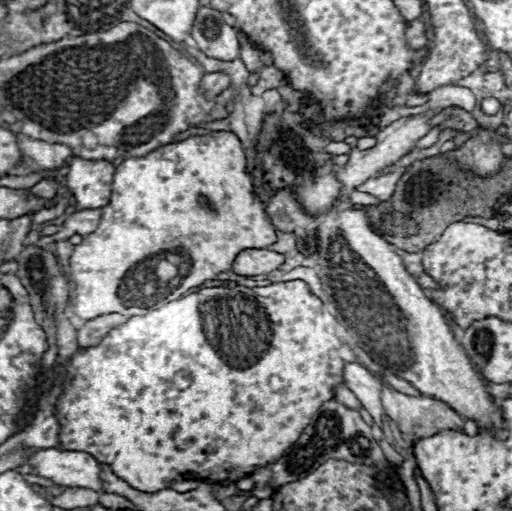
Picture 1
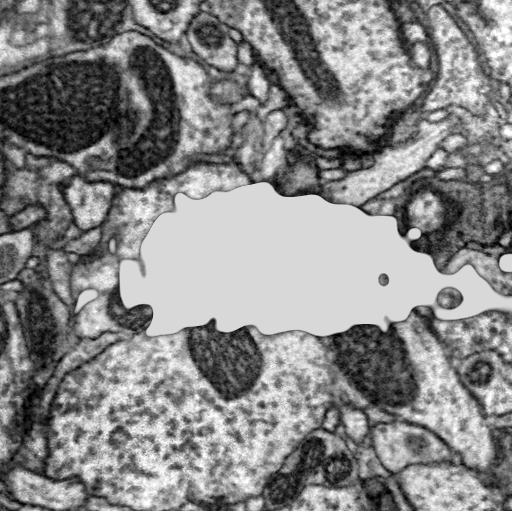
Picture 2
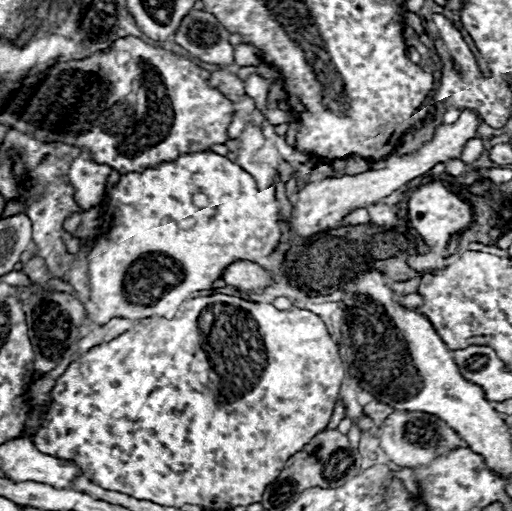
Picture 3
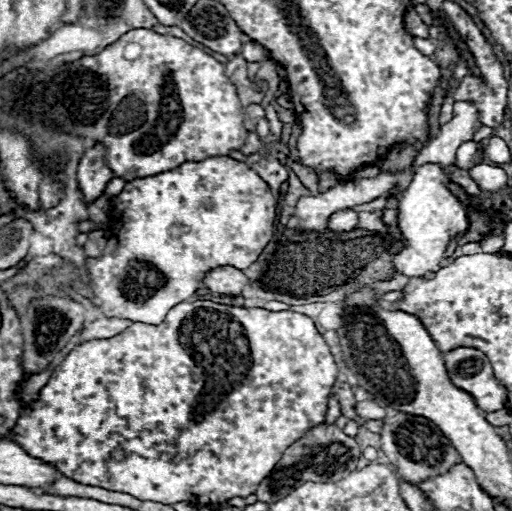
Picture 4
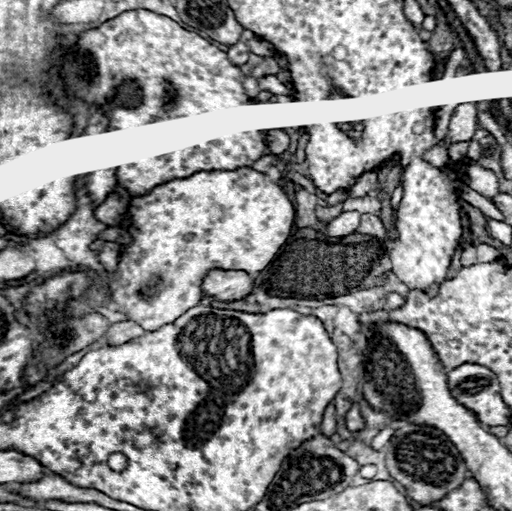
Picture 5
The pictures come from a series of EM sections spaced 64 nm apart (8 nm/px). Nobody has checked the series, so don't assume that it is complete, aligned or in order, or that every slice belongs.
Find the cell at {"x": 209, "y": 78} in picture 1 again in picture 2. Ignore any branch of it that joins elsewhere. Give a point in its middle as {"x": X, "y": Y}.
{"x": 228, "y": 91}

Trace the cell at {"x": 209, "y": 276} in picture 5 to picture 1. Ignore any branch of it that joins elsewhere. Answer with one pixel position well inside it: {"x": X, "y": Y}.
{"x": 252, "y": 262}

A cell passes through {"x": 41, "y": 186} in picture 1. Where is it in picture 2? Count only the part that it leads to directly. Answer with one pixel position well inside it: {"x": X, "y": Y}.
{"x": 20, "y": 220}

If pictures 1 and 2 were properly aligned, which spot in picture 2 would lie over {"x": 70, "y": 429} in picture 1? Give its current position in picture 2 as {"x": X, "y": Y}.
{"x": 64, "y": 455}

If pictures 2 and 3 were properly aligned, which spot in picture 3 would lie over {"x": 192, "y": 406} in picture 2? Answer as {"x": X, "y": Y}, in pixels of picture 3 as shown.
{"x": 196, "y": 400}

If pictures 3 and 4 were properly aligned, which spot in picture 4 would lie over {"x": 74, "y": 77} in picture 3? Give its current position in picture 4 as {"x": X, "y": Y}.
{"x": 81, "y": 72}

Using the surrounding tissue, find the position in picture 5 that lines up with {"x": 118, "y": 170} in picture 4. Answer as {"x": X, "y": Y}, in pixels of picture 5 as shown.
{"x": 126, "y": 182}

